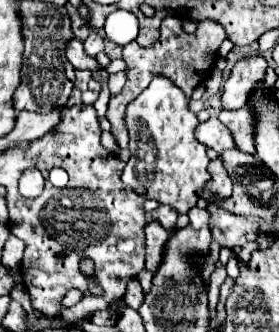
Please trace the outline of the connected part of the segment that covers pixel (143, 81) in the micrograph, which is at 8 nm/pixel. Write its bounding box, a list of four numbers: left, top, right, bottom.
[106,16,226,148]

